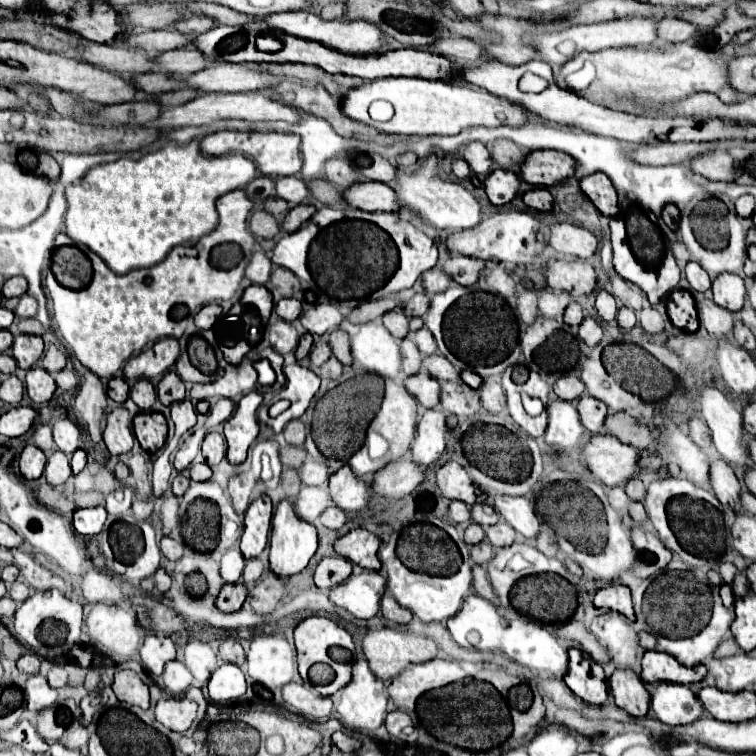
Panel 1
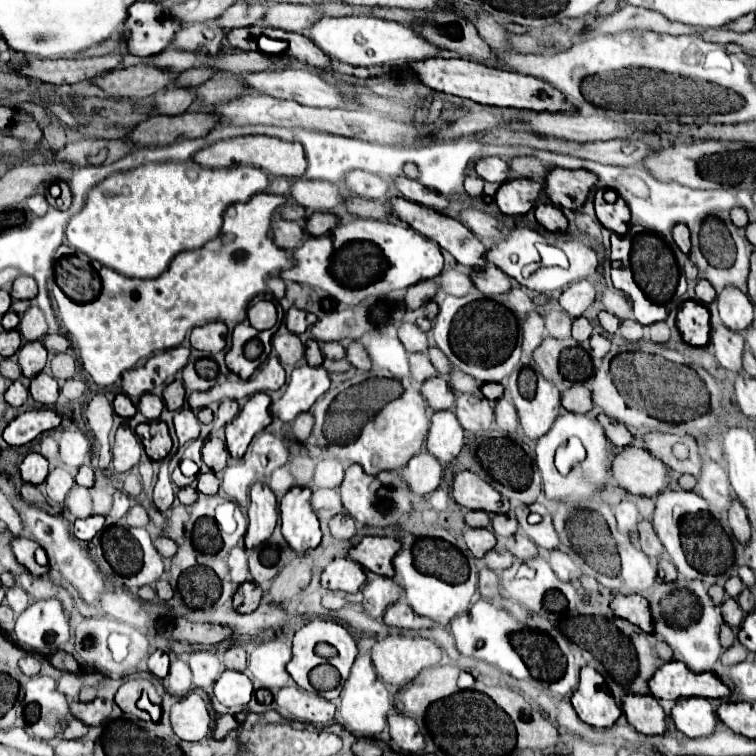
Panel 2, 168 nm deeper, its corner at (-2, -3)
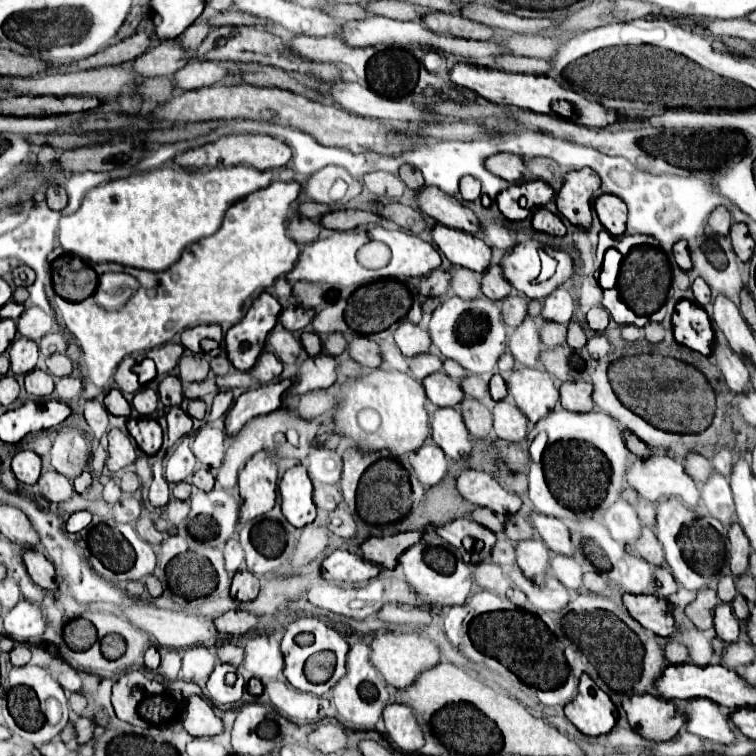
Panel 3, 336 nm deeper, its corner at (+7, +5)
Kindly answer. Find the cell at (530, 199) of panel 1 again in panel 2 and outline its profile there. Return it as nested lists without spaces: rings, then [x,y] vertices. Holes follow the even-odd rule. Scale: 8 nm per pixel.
[[[538,204],[534,212],[536,212],[538,224],[544,226],[548,232],[566,232],[568,230],[568,220],[558,206]]]

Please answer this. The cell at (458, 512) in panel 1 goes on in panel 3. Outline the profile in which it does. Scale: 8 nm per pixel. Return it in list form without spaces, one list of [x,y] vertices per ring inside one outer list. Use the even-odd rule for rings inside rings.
[[[475,508],[475,510],[471,512],[471,518],[473,518],[475,522],[483,524],[485,528],[493,530],[493,532],[501,532],[501,520],[499,520],[499,518],[495,516],[495,512],[489,510],[489,508]]]

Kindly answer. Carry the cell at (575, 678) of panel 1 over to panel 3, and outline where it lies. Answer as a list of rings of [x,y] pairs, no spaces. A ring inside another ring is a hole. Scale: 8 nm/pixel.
[[[581,676],[579,694],[565,706],[565,716],[587,736],[607,734],[617,722],[611,698],[587,676]]]

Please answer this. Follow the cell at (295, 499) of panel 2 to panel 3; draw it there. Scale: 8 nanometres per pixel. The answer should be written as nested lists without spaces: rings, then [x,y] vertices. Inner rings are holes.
[[[303,466],[289,468],[279,482],[283,516],[295,528],[303,528],[315,520],[315,504],[311,500],[311,490],[313,486]]]

